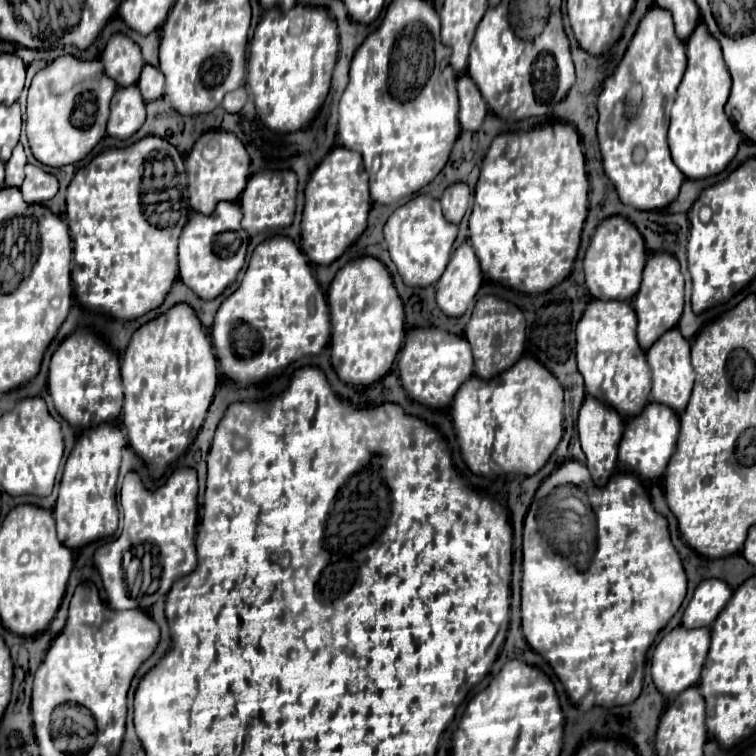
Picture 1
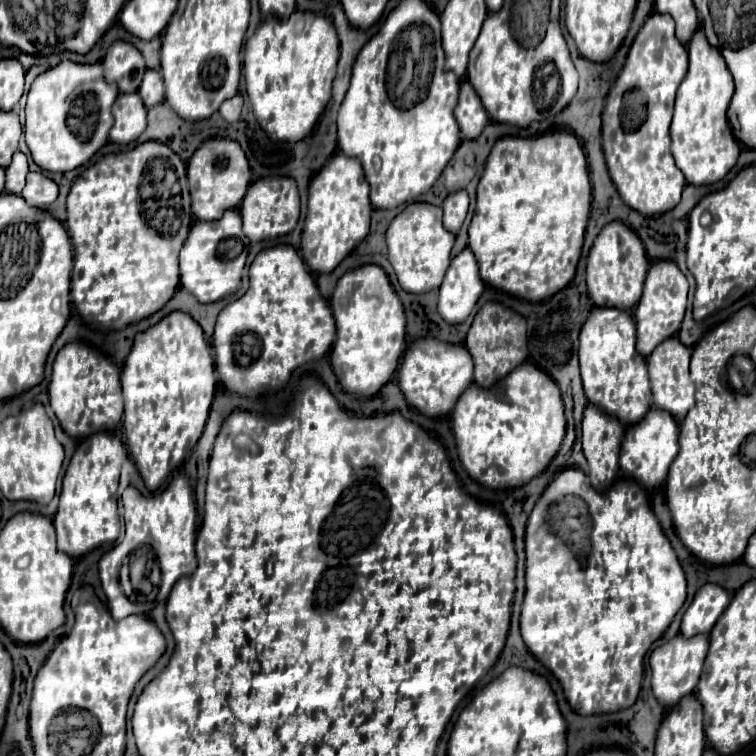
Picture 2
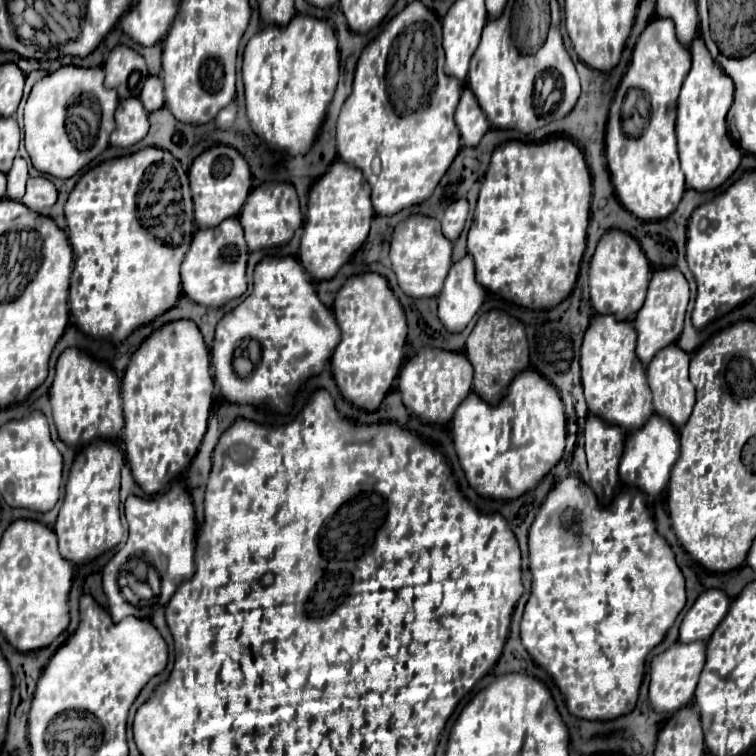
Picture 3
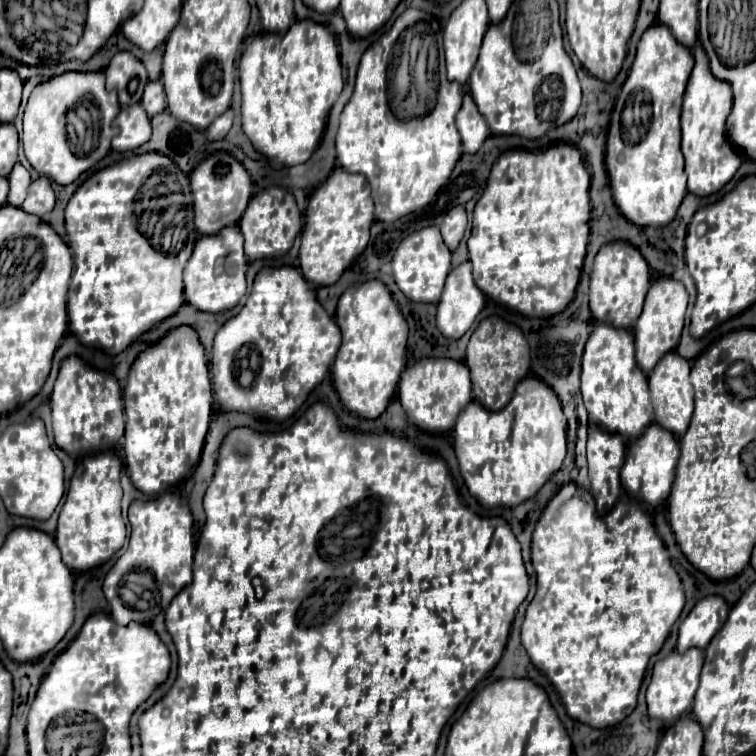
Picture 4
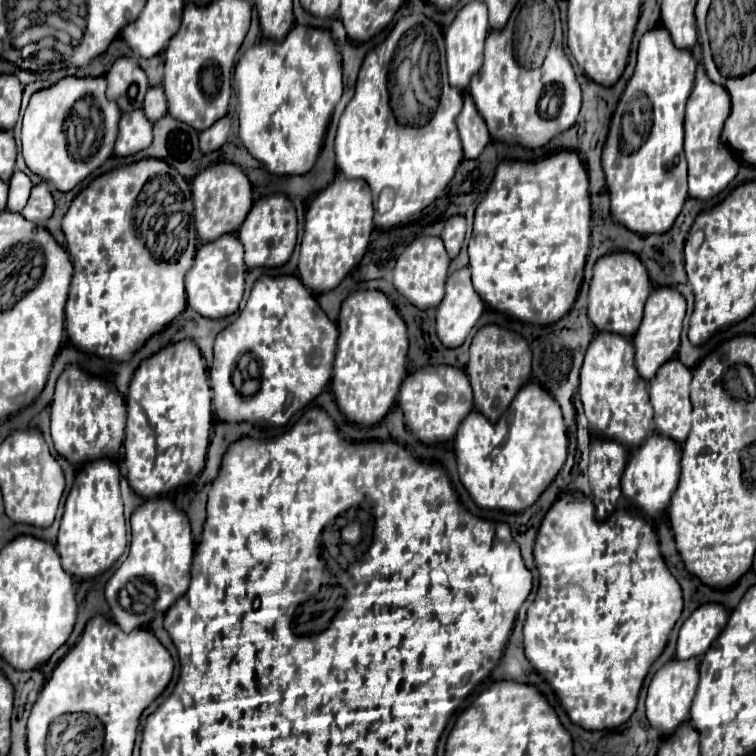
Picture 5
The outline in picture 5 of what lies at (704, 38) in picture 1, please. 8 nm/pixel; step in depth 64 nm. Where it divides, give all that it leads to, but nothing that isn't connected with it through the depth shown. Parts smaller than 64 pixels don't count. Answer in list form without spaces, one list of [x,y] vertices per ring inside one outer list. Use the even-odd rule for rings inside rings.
[[[702,62],[696,68],[696,80],[692,94],[686,104],[686,120],[684,120],[684,152],[688,160],[688,188],[690,196],[698,200],[708,200],[722,192],[736,176],[740,162],[732,156],[728,148],[724,148],[724,142],[720,140],[720,132],[724,128],[724,122],[730,112],[730,96],[726,88],[720,88],[718,84],[712,84],[708,80],[708,74],[704,72]]]

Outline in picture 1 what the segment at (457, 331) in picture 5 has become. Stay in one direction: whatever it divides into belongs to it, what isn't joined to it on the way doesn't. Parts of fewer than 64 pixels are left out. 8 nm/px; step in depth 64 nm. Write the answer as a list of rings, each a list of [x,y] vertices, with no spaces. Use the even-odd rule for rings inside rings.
[[[466,240],[454,250],[442,278],[436,282],[438,306],[448,316],[462,316],[476,296],[480,284],[482,268],[470,242]]]

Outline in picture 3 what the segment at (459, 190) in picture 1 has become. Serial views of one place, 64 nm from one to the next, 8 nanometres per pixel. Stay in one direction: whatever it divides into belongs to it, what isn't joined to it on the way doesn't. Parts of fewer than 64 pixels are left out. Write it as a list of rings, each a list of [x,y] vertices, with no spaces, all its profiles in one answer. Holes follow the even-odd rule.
[[[454,200],[446,212],[444,212],[444,218],[442,218],[442,232],[446,238],[450,240],[456,240],[464,228],[464,222],[466,222],[466,216],[468,216],[468,200]]]

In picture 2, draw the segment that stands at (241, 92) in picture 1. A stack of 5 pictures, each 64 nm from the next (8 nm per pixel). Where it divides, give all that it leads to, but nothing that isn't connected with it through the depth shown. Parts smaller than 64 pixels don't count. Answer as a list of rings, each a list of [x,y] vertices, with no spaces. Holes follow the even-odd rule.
[[[236,94],[228,100],[224,100],[224,104],[220,106],[220,114],[226,122],[236,122],[240,118],[242,106],[244,106],[244,98],[242,98],[242,94]]]

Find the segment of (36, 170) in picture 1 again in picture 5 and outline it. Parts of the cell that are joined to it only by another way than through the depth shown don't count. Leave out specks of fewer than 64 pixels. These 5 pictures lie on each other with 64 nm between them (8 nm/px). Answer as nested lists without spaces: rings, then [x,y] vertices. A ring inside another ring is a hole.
[[[40,182],[32,188],[32,194],[28,198],[28,204],[22,210],[22,216],[26,220],[32,220],[34,224],[42,226],[46,218],[50,218],[54,212],[54,198],[48,190],[46,182]]]

